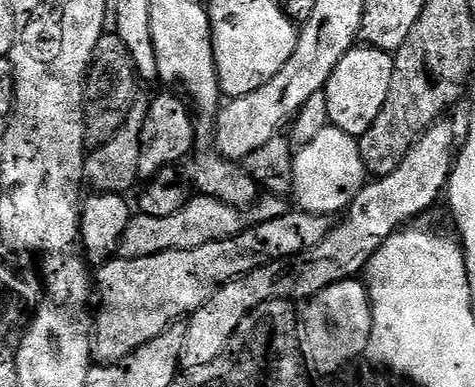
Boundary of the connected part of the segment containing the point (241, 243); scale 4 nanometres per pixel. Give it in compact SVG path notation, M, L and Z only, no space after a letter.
M288 209L284 215L277 217L276 219L270 219L264 223L257 223L253 227L248 227L247 230L241 232L240 235L234 235L228 239L222 239L221 241L213 241L209 245L197 245L197 249L181 249L180 251L166 251L165 253L157 253L153 257L141 257L140 259L120 259L118 257L112 258L110 261L102 264L98 268L99 279L97 275L97 299L103 304L100 305L99 311L97 307L97 314L93 319L93 359L96 364L110 365L112 363L120 363L122 359L127 359L134 353L138 347L145 345L149 341L153 341L153 337L160 335L164 329L171 326L173 323L186 320L197 309L201 309L201 305L216 291L218 287L223 287L226 283L232 283L234 279L239 278L240 275L247 275L253 269L258 267L264 267L266 263L272 263L278 259L288 259L293 257L297 253L306 251L308 247L313 245L319 245L321 241L330 233L333 226L333 219L330 214L318 215L313 211L305 211L302 209Z

